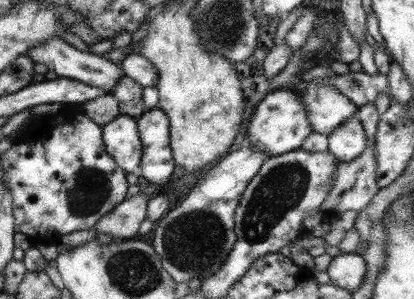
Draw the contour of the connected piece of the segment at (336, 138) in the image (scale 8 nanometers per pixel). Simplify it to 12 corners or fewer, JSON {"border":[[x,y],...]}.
{"border":[[351,115],[326,137],[327,151],[343,164],[367,145],[359,119]]}

